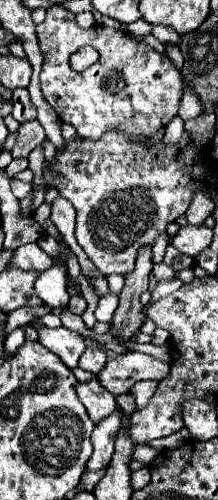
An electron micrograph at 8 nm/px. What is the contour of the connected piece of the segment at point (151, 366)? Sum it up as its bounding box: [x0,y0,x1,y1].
[97,351,169,397]

